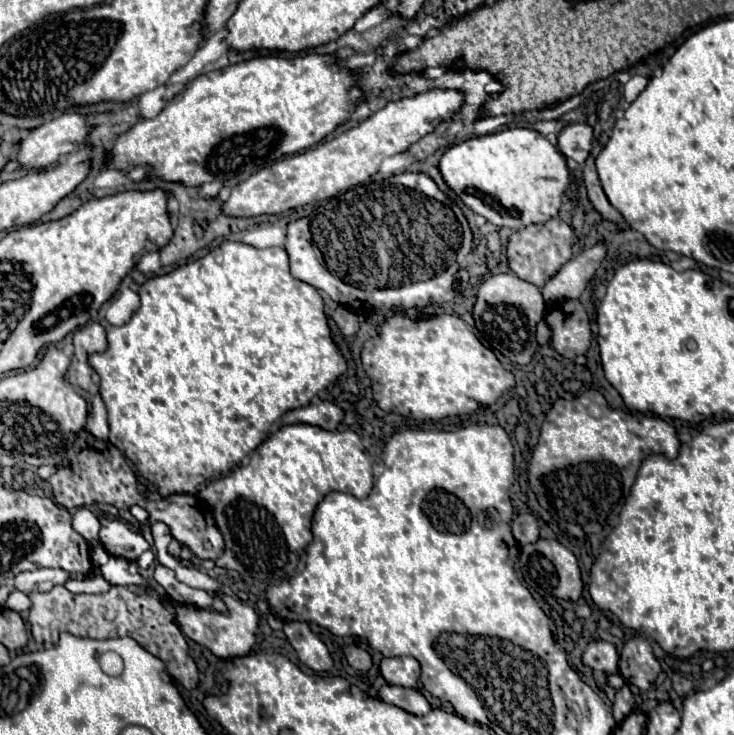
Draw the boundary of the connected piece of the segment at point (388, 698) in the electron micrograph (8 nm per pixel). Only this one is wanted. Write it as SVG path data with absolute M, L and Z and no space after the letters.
M385 684L379 690L379 698L387 704L403 708L405 712L409 712L413 716L425 716L431 710L429 702L417 690L409 690L409 688L401 688L401 686Z

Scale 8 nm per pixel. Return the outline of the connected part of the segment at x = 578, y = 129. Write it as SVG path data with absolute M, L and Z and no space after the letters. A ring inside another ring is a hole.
M569 124L557 136L557 148L565 158L583 164L591 152L593 130L587 124Z

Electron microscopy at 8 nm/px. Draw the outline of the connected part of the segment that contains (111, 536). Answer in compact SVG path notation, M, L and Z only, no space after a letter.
M101 518L99 538L111 556L125 560L137 560L145 550L149 550L149 544L143 534L129 530L129 526L119 520Z

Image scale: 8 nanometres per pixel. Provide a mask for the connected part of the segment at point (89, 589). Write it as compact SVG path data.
M93 576L87 580L67 580L63 586L73 594L101 594L111 588L101 576Z

